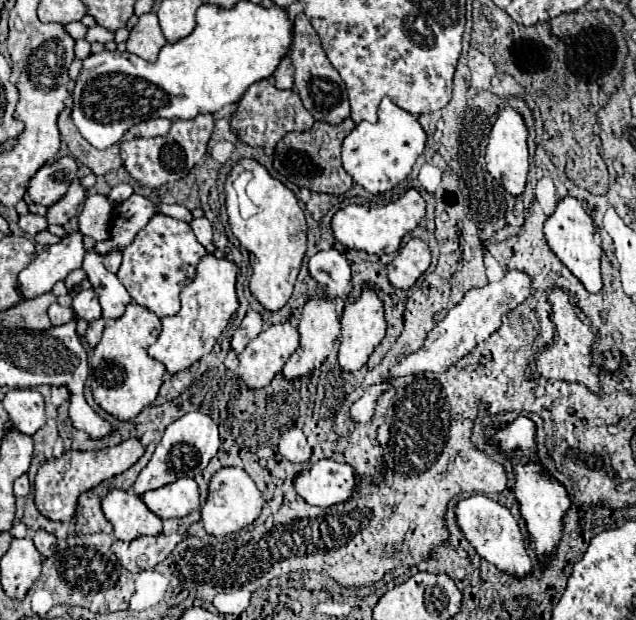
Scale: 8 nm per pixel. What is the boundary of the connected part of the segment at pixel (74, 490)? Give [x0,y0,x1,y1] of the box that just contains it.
[35,438,145,522]

